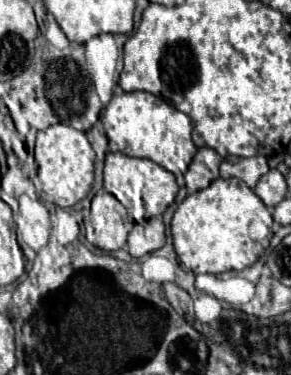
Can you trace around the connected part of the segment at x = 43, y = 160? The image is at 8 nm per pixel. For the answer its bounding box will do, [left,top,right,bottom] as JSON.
[35,124,95,208]

